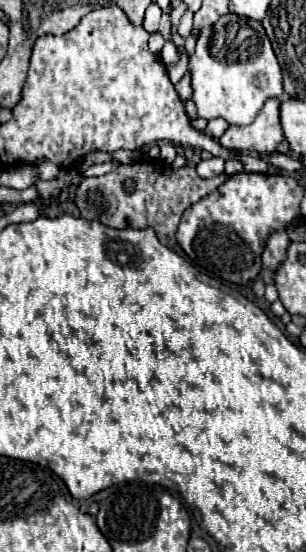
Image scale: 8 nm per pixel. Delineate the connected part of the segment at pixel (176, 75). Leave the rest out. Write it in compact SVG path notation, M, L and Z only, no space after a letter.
M183 49L181 58L178 63L175 65L166 66L169 78L173 85L176 85L180 81L181 77L183 77L183 75L187 72L188 61L189 58L187 51Z

